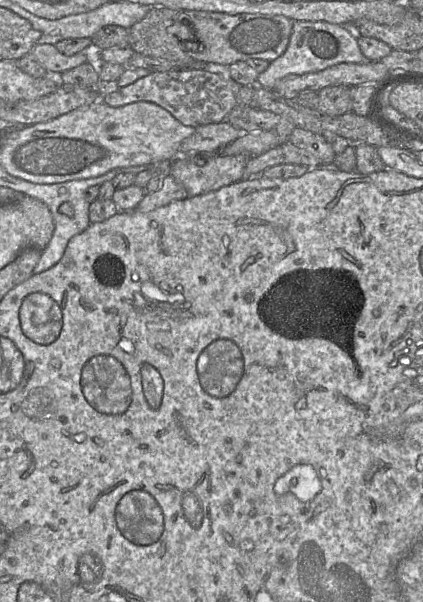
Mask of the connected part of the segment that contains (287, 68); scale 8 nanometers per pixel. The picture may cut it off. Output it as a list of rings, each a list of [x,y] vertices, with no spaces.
[[[294,21],[286,51],[270,62],[262,72],[256,85],[273,90],[275,84],[288,75],[303,75],[322,71],[340,63],[360,64],[366,62],[357,42],[357,35],[348,25],[337,25],[326,21]]]

